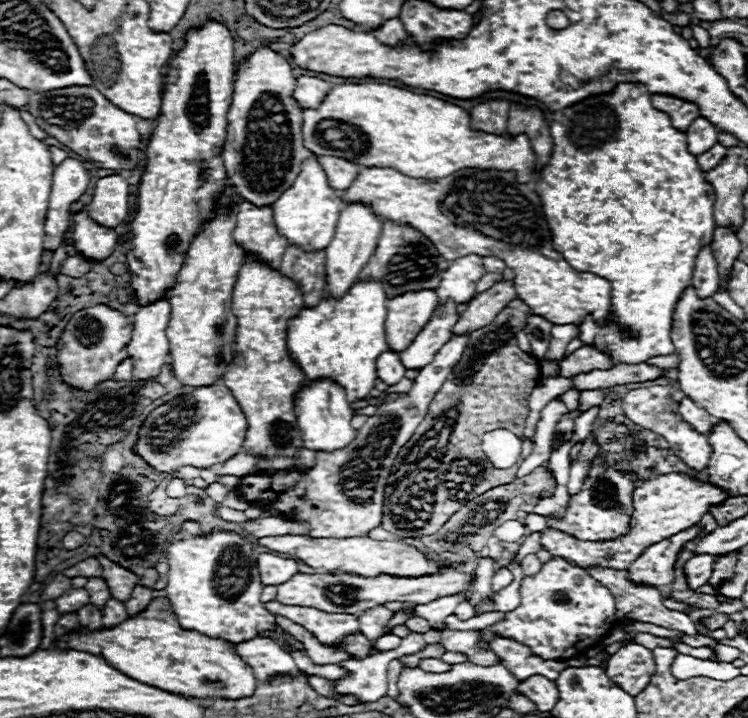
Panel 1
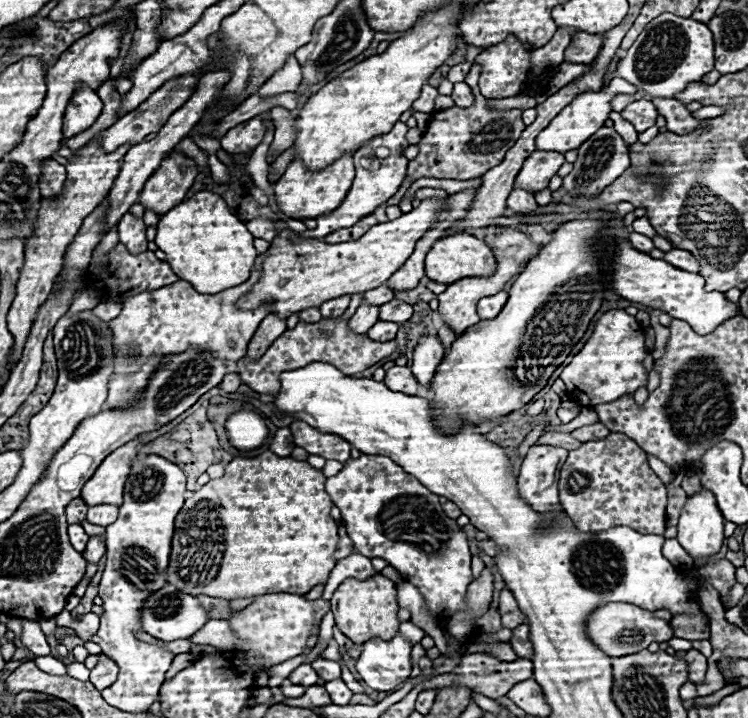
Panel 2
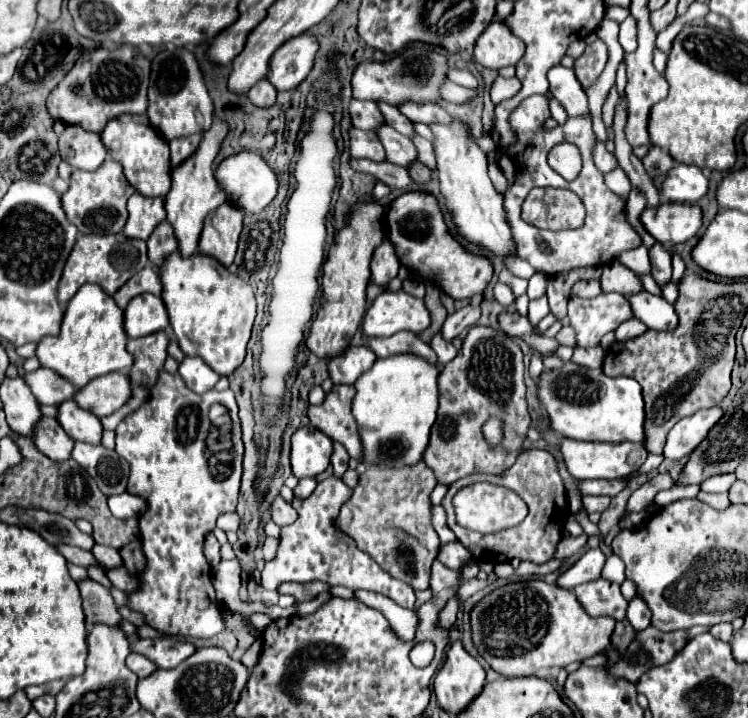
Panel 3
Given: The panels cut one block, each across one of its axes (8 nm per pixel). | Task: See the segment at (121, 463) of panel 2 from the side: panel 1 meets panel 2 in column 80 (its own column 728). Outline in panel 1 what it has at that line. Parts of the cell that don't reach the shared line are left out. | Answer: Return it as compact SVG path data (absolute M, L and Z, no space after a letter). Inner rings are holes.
M662 474L656 476L634 490L634 518L632 518L632 530L626 538L620 538L618 542L578 542L578 538L570 538L570 534L558 534L558 530L544 530L542 536L542 548L548 550L552 556L566 558L574 566L610 566L624 570L628 568L638 554L642 554L644 548L648 548L654 542L660 542L662 538L670 538L678 534L678 530L686 530L686 526L692 526L700 522L700 518L712 508L730 498L728 492L724 492L718 486L710 486L710 482L704 482L690 476L690 474Z

